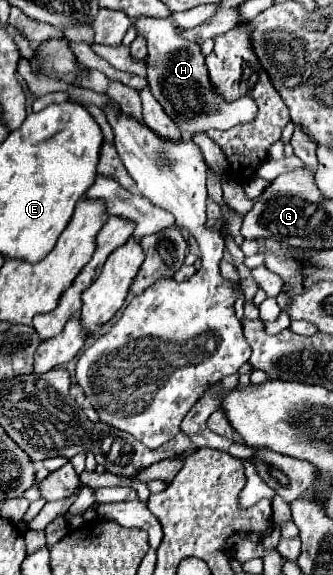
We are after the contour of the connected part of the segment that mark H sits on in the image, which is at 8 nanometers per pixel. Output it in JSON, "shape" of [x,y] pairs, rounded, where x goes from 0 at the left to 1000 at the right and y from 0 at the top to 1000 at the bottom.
{"shape":[[[420,28],[402,38],[408,59],[438,66],[444,97],[438,97],[438,136],[462,170],[492,184],[498,198],[529,212],[553,237],[577,237],[589,230],[619,230],[625,223],[685,226],[709,216],[757,212],[775,198],[775,184],[751,167],[727,167],[703,177],[673,177],[667,167],[643,160],[625,139],[625,122],[613,111],[613,97],[601,94],[601,80],[535,63],[517,45],[517,31],[474,35]]]}

